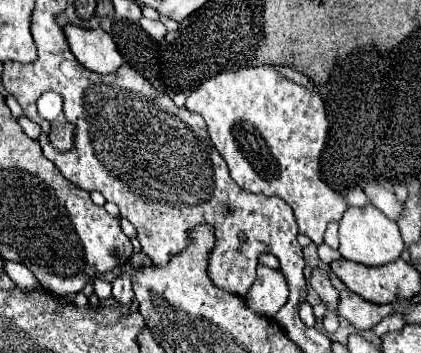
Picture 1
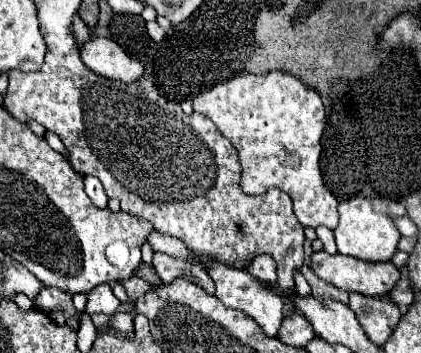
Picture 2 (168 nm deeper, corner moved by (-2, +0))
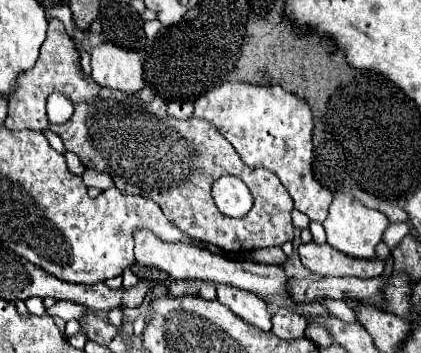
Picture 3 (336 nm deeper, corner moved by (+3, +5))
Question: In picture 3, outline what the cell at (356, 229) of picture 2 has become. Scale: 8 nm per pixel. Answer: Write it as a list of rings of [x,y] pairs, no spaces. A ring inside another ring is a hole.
[[[338,193],[330,205],[330,211],[328,211],[328,217],[326,221],[322,223],[324,229],[326,229],[326,237],[328,237],[328,243],[350,255],[350,257],[358,257],[358,259],[374,259],[376,253],[374,253],[374,247],[382,241],[382,235],[388,227],[388,217],[382,213],[382,211],[376,211],[376,209],[368,209],[366,205],[362,205],[360,201],[354,201],[350,195],[342,195]]]

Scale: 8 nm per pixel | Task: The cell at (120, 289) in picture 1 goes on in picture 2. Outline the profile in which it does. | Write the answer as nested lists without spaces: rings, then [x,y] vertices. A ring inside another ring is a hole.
[[[121,312],[121,314],[115,314],[109,322],[111,328],[119,330],[119,332],[131,332],[133,330],[133,314],[131,312]]]

